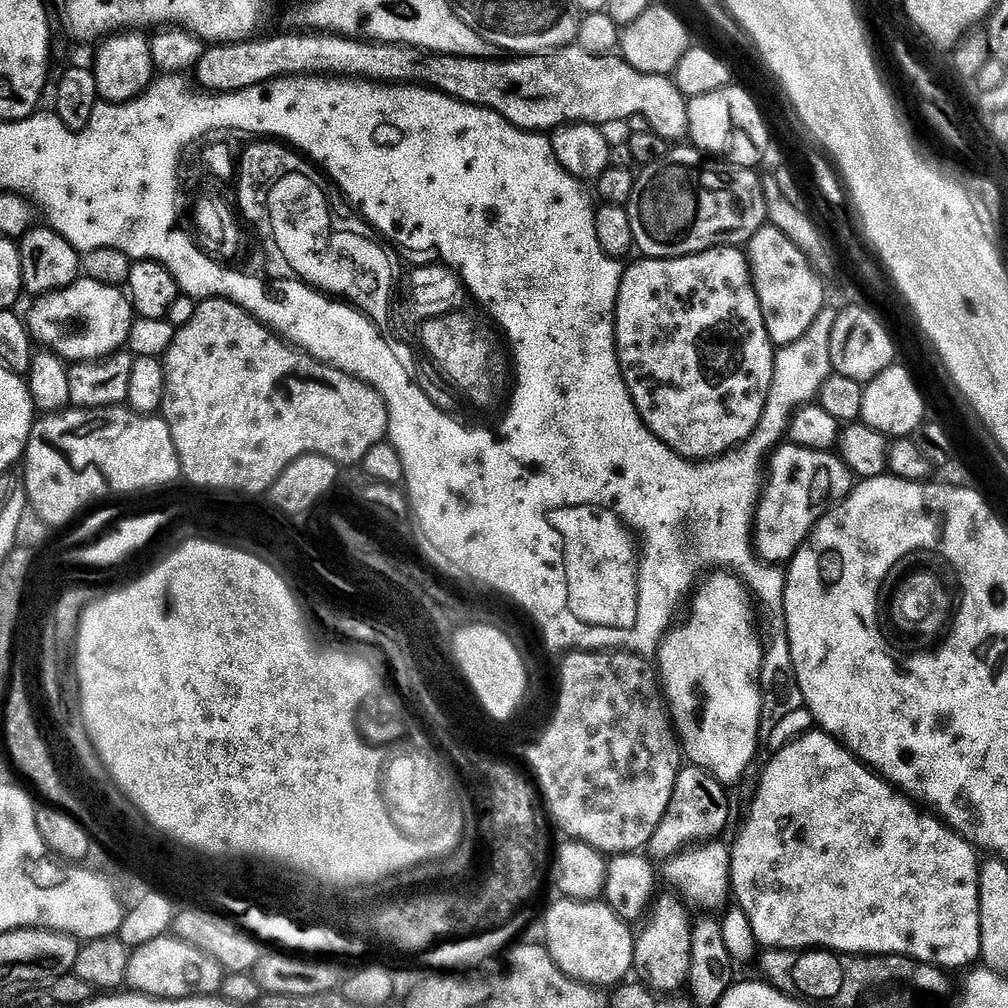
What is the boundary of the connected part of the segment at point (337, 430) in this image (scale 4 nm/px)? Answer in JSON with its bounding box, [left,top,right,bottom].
[162,300,388,493]

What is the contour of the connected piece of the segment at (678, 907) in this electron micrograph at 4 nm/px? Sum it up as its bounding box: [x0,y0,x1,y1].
[632,895,693,994]

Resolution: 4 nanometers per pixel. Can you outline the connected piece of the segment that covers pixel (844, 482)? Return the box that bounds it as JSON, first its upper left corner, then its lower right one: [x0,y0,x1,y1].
[754,442,853,565]

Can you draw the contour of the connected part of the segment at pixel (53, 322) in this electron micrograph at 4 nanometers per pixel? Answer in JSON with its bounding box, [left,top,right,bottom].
[26,278,131,362]

